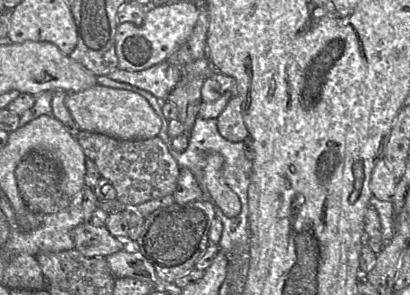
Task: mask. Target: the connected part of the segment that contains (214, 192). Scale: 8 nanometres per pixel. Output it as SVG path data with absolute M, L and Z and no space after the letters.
M208 151L204 155L204 160L202 188L205 197L208 197L227 217L236 217L242 205L239 197L224 182L223 156L215 151Z

